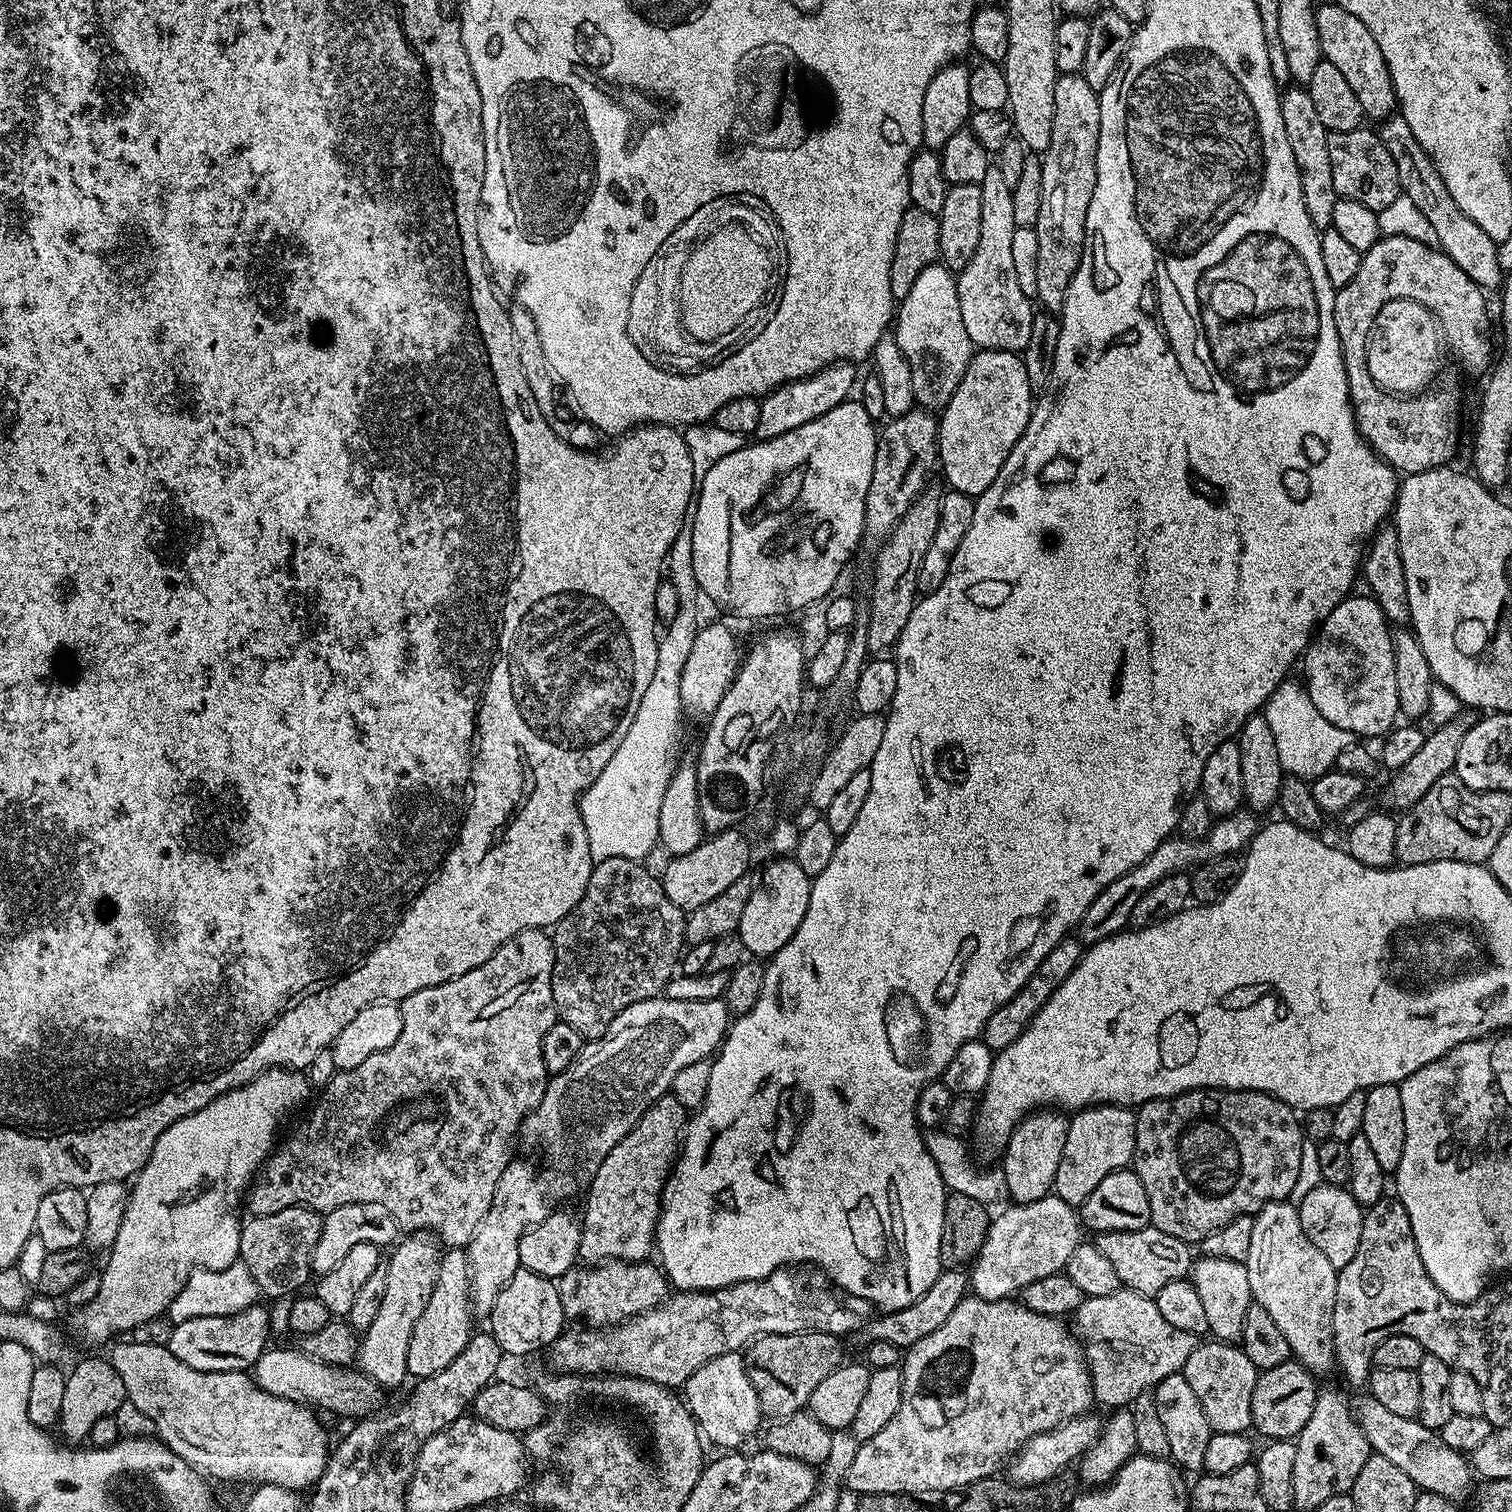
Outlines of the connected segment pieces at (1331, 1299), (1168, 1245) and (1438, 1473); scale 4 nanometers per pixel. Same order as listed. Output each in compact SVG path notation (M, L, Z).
M1275 1200L1274 1203L1268 1204L1264 1209L1256 1213L1255 1218L1254 1234L1250 1238L1250 1254L1242 1261L1246 1266L1246 1278L1250 1278L1250 1290L1252 1291L1253 1301L1260 1304L1262 1310L1266 1310L1266 1314L1270 1314L1270 1318L1274 1318L1274 1323L1277 1324L1278 1330L1282 1330L1286 1342L1290 1342L1290 1350L1293 1357L1299 1360L1304 1367L1309 1368L1314 1374L1333 1371L1336 1368L1332 1331L1334 1330L1334 1306L1336 1305L1337 1265L1332 1264L1330 1258L1326 1254L1322 1254L1322 1250L1318 1246L1314 1246L1314 1242L1310 1238L1306 1238L1306 1230L1304 1229L1304 1224L1300 1221L1300 1209L1297 1205L1289 1203L1288 1200Z
M1151 1226L1142 1230L1102 1232L1095 1237L1094 1243L1098 1250L1102 1250L1102 1254L1106 1254L1106 1258L1110 1258L1121 1285L1143 1296L1154 1298L1162 1286L1185 1279L1194 1263L1193 1249L1186 1241L1162 1234L1162 1230Z
M1370 1394L1365 1395L1364 1405L1358 1408L1358 1419L1373 1453L1394 1462L1398 1470L1403 1470L1415 1482L1420 1492L1433 1492L1447 1500L1460 1502L1468 1491L1473 1491L1474 1471L1469 1457L1446 1446L1437 1429L1422 1426L1418 1418L1401 1418L1393 1414Z

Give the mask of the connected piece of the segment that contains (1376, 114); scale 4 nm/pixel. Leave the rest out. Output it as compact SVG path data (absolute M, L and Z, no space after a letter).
M1335 2L1320 4L1316 10L1318 26L1318 42L1323 59L1334 62L1342 74L1346 74L1346 82L1358 94L1358 102L1362 102L1362 110L1369 121L1383 122L1397 111L1396 86L1390 76L1386 58L1382 54L1382 46L1378 46L1378 38L1370 34L1366 22L1358 18L1350 10L1338 6Z

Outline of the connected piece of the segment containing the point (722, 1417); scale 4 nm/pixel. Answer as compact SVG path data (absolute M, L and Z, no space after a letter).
M740 1352L722 1354L718 1358L710 1358L706 1366L698 1366L682 1386L682 1396L703 1439L709 1445L717 1444L720 1450L736 1450L744 1446L740 1444L755 1434L762 1421L758 1394L754 1390L754 1382L750 1382L748 1366Z

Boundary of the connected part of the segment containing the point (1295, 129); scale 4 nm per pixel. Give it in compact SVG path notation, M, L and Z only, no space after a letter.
M1288 86L1280 92L1280 113L1282 126L1286 126L1286 138L1290 138L1290 150L1294 150L1294 162L1302 182L1302 202L1306 202L1306 212L1318 230L1331 228L1338 197L1334 190L1334 173L1330 167L1328 128L1322 126L1314 102L1304 86Z

